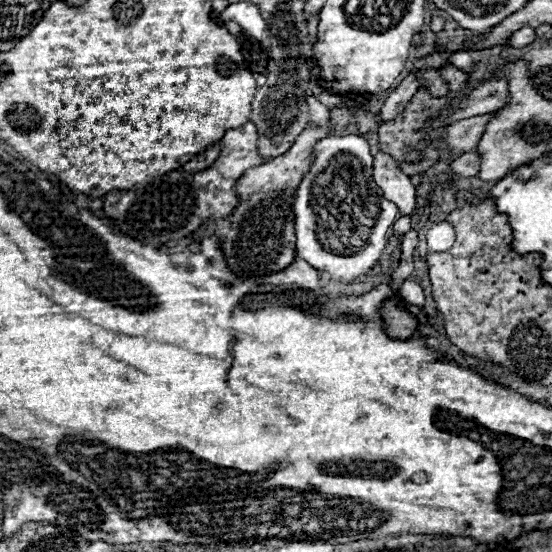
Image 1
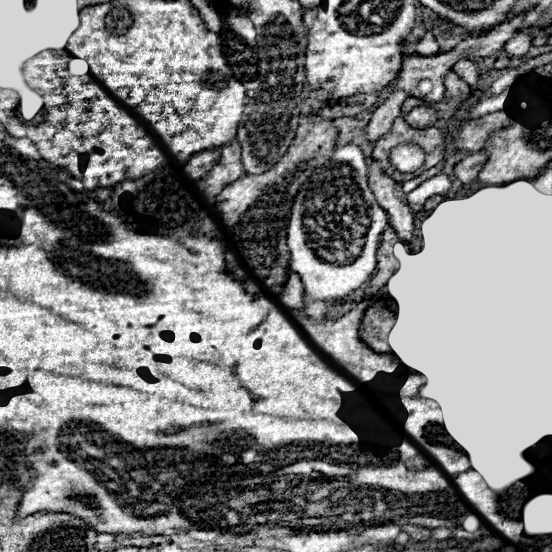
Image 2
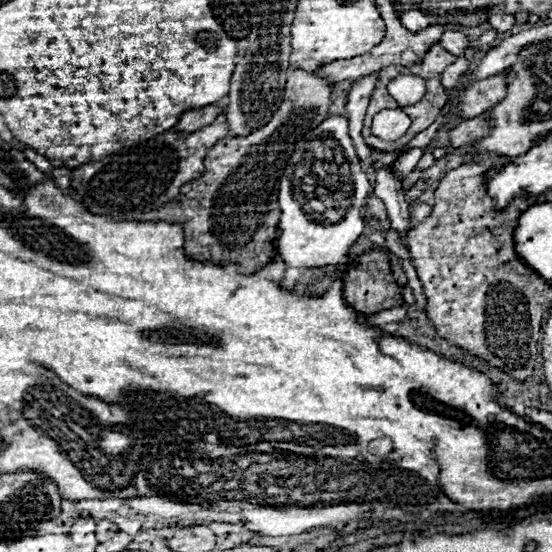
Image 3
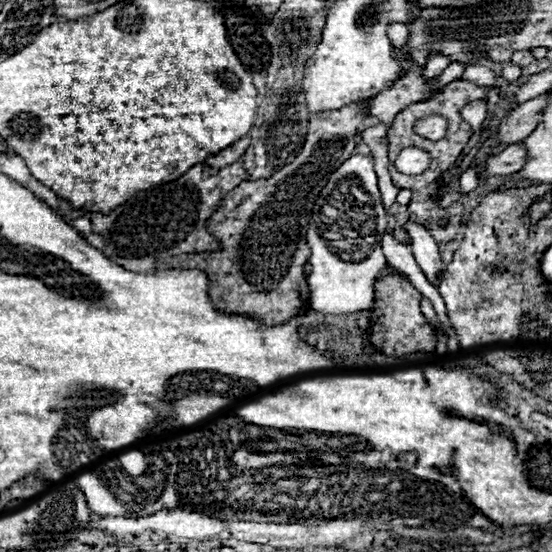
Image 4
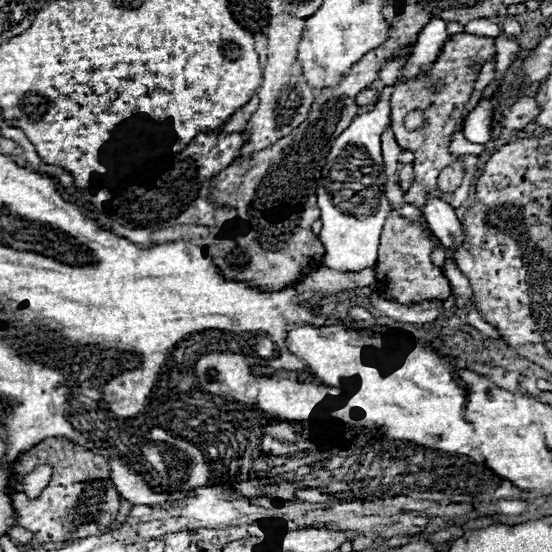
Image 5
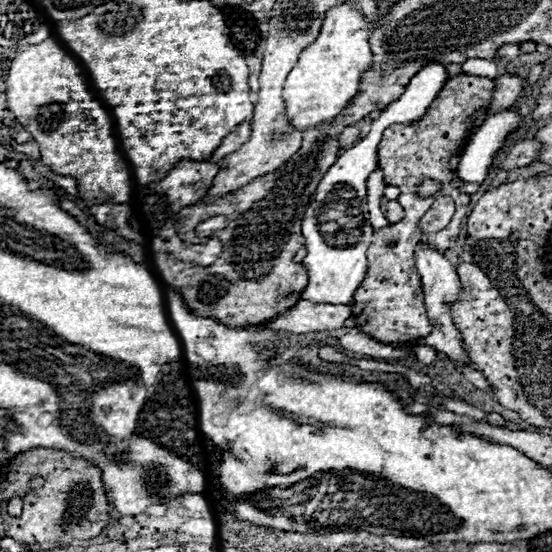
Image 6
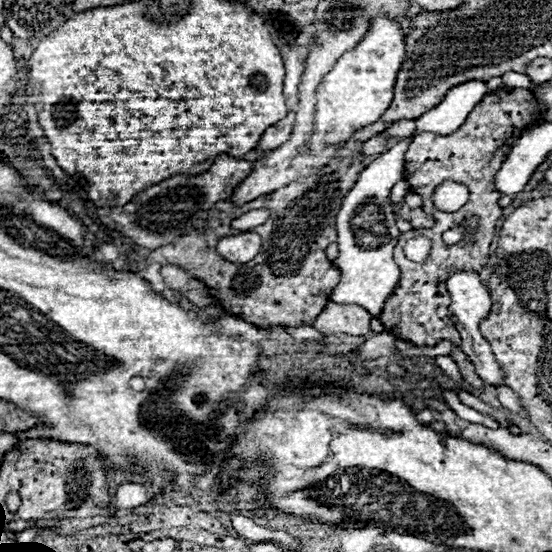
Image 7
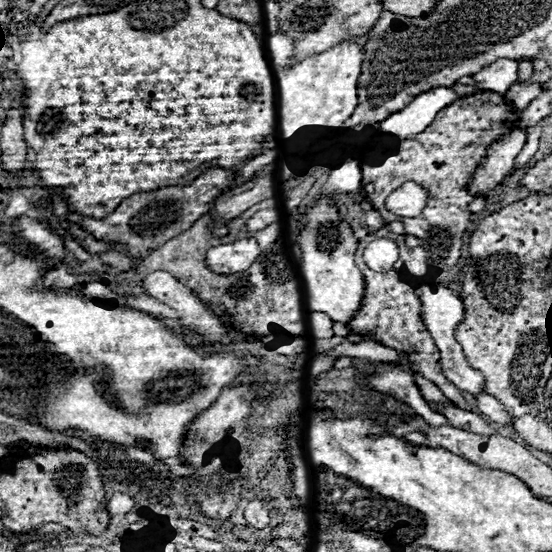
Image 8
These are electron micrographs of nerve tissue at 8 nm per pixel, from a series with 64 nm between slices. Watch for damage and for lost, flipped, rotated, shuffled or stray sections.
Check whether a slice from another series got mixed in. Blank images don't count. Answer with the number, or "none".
none

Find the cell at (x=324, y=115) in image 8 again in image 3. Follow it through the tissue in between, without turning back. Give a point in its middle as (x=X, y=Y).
(x=336, y=20)

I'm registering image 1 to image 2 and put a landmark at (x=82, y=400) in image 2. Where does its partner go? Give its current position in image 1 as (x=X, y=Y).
(x=76, y=406)

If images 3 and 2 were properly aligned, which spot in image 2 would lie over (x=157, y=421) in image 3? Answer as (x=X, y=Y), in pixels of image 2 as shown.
(x=193, y=446)

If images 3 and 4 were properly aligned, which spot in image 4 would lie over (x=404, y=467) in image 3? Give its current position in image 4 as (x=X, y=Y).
(x=431, y=481)

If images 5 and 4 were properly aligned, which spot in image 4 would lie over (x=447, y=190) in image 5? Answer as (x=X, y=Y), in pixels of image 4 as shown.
(x=439, y=234)

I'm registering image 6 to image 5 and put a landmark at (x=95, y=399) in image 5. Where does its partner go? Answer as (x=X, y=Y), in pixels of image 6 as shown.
(x=90, y=412)

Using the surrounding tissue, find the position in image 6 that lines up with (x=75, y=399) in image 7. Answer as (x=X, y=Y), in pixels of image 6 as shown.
(x=76, y=404)

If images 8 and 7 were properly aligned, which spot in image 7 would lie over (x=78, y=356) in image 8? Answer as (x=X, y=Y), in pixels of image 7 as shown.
(x=91, y=346)

